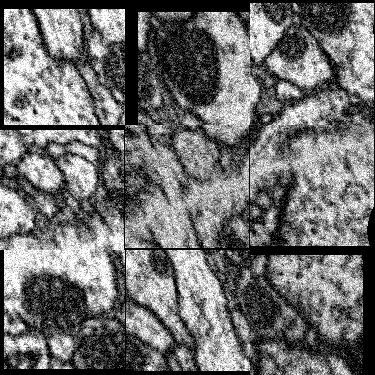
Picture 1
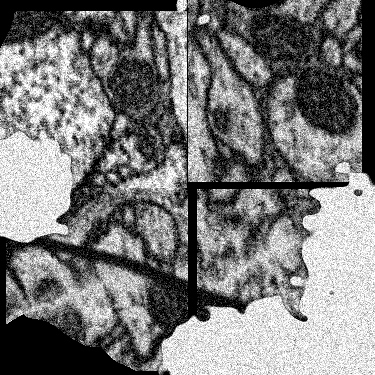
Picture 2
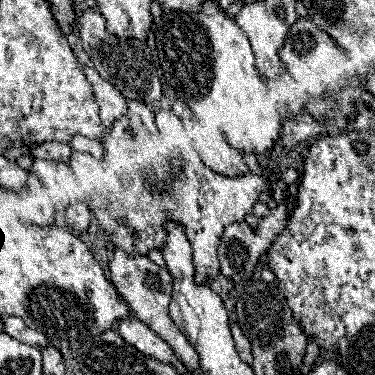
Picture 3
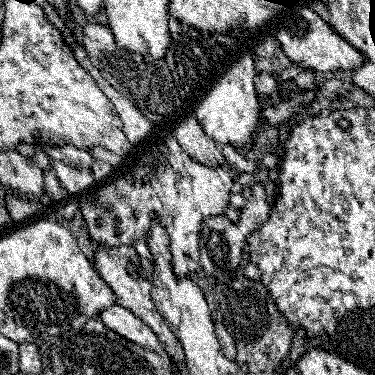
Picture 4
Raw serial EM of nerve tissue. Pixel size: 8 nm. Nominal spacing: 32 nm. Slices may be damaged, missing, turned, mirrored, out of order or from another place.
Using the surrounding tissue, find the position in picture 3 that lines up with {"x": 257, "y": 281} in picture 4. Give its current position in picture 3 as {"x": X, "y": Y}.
{"x": 274, "y": 289}

